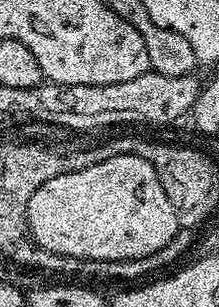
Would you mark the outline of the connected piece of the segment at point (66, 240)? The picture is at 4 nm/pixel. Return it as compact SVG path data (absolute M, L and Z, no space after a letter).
M135 155L114 156L91 168L71 171L47 180L27 204L28 237L43 247L46 254L91 261L133 261L149 257L175 236L179 223L169 194L163 192L159 176L148 158Z

